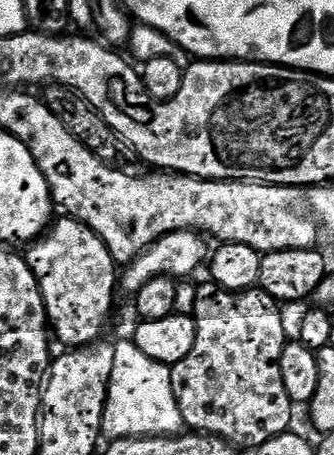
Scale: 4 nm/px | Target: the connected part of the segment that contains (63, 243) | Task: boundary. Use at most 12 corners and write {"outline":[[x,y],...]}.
{"outline":[[56,218],[26,248],[47,322],[67,349],[104,338],[115,258]]}

